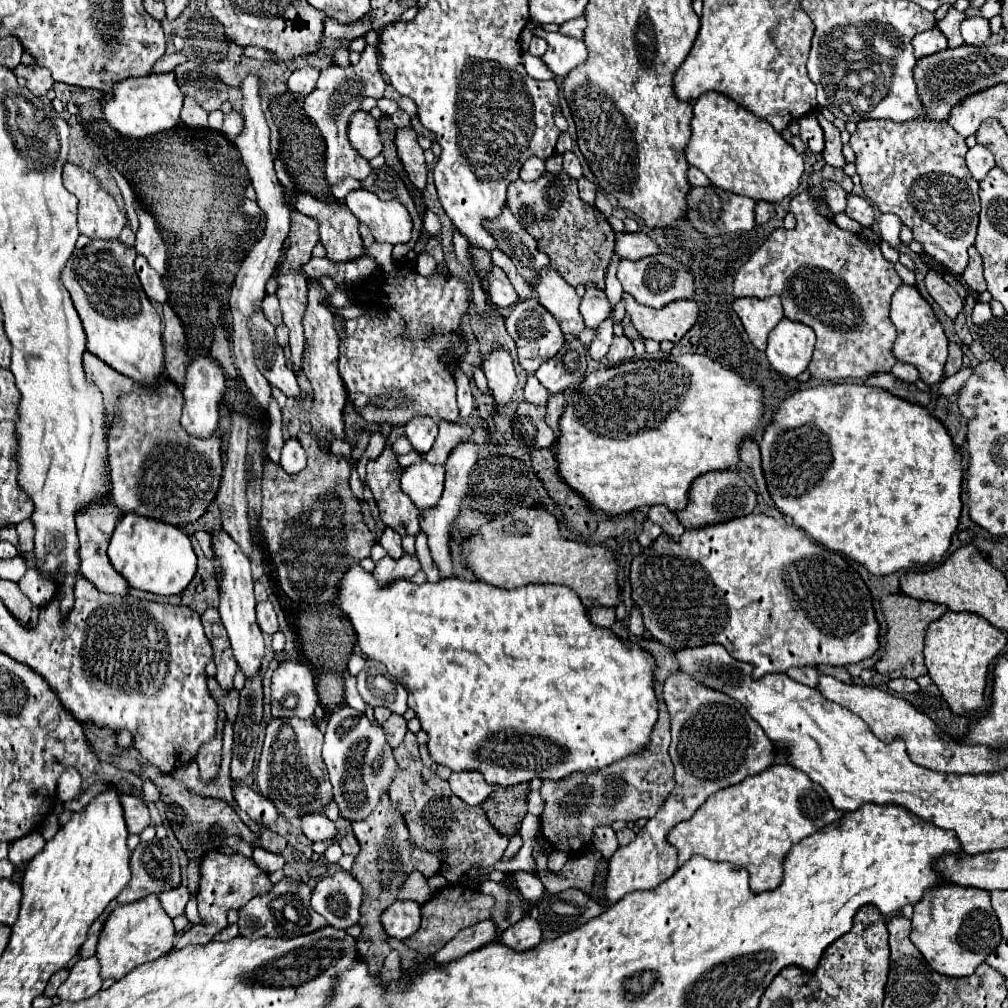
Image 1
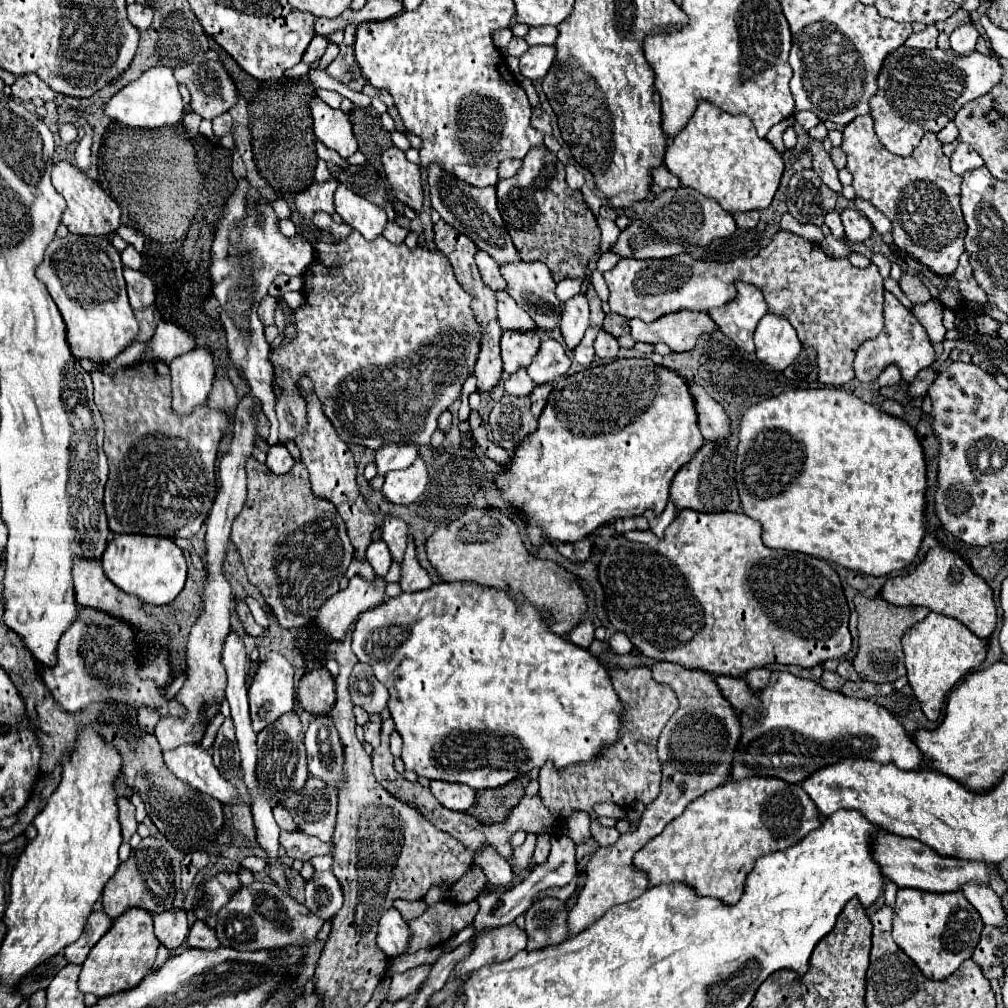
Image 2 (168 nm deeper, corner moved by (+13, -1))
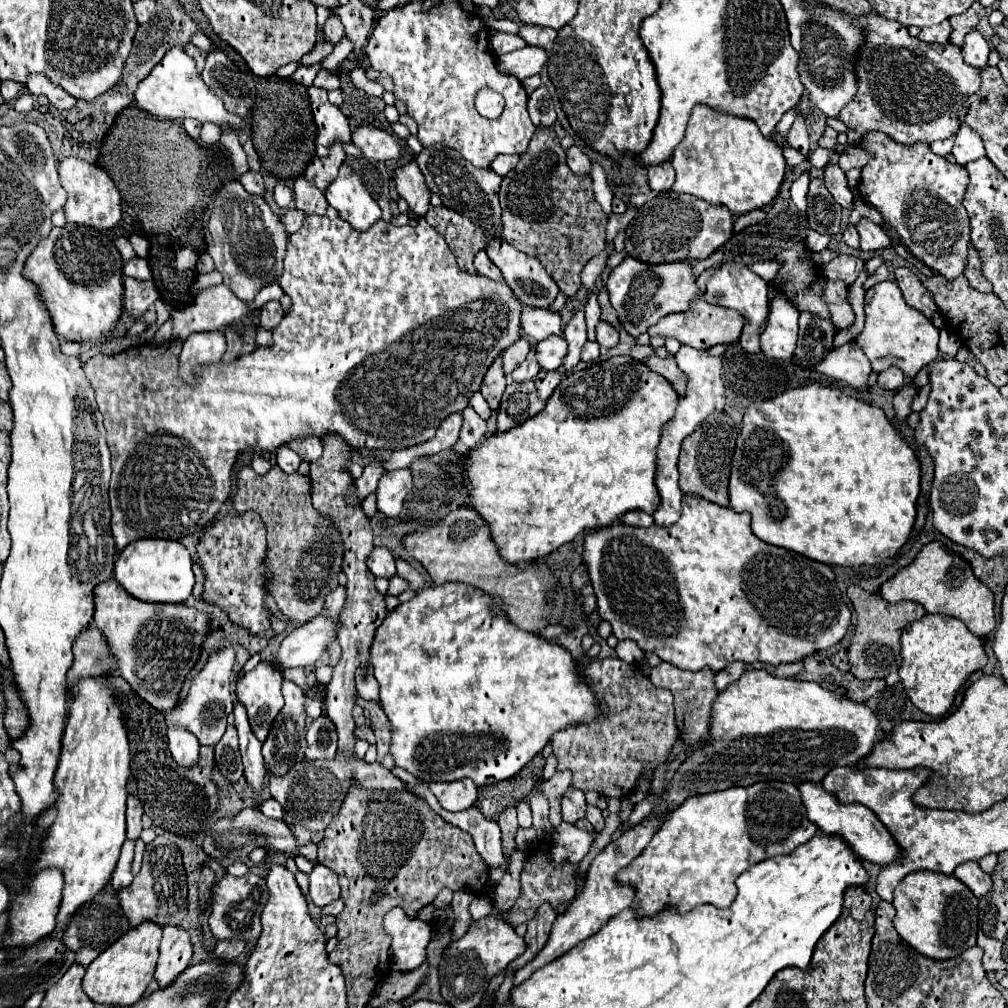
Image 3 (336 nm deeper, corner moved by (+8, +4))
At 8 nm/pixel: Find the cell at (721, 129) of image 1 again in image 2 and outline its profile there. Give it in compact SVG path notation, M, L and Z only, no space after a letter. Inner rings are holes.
M706 100L698 104L688 126L668 142L664 164L684 186L714 198L730 214L768 208L784 172L780 152L756 136L750 118L730 116Z

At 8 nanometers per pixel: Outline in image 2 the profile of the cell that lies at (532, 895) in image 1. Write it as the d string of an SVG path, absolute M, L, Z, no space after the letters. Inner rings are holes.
M484 848L478 858L474 858L474 864L482 866L482 870L486 872L488 876L488 882L492 886L498 886L498 888L510 888L514 884L514 872L510 868L510 864L498 854L494 852L492 848Z

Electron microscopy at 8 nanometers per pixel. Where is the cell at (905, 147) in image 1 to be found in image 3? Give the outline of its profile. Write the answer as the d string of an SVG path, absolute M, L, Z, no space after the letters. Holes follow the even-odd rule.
M867 133L863 141L867 143L865 149L875 157L863 167L861 197L881 213L883 221L897 231L905 247L929 269L949 281L963 275L969 249L969 217L961 205L969 185L965 167L951 165L925 143L899 145L883 133Z

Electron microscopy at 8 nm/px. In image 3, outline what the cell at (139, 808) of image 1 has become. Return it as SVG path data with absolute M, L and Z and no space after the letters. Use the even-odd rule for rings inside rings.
M127 797L127 839L137 839L141 833L141 817L143 805L137 797Z

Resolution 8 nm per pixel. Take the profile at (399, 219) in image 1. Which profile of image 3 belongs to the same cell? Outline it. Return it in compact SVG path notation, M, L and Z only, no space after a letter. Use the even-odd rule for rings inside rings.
M347 163L339 167L337 177L331 181L331 185L327 185L325 197L327 203L337 209L339 217L357 231L365 231L381 219L377 201L369 195L359 175Z

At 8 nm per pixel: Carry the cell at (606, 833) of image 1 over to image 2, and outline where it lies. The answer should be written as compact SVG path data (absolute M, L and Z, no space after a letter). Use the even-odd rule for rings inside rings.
M572 812L570 818L566 818L566 834L574 840L574 844L584 844L592 838L590 832L590 816L586 812Z

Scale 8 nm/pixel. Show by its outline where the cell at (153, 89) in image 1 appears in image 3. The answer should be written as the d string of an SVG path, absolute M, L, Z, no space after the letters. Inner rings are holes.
M181 45L171 47L165 57L159 61L159 65L139 83L135 91L135 103L139 109L165 119L197 119L201 123L215 123L225 131L243 131L245 121L239 115L229 113L223 107L223 101L205 85L201 79L201 73L197 71L195 59L185 53Z

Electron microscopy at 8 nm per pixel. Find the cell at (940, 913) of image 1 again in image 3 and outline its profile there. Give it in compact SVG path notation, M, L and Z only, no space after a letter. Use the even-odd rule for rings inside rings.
M915 871L909 873L895 889L893 907L897 909L897 915L893 919L893 925L897 933L919 953L931 959L953 959L961 955L965 949L975 945L977 939L977 923L979 923L979 911L977 911L977 897L953 875L941 875L933 871Z

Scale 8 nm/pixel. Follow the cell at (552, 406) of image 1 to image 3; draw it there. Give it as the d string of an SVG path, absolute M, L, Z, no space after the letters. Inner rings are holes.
M541 369L537 379L535 379L539 397L543 401L547 401L551 397L551 393L555 391L555 387L559 385L559 381L561 381L561 371L545 371L545 369Z

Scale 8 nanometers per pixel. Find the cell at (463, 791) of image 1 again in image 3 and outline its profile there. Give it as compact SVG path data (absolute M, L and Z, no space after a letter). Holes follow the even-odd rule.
M469 779L429 785L445 811L465 811L477 801L477 787Z

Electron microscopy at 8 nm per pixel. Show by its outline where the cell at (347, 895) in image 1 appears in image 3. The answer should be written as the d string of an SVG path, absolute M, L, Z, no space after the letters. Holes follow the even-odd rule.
M325 865L313 867L309 875L309 895L317 907L325 907L331 901L339 899L339 881L335 871L327 869Z

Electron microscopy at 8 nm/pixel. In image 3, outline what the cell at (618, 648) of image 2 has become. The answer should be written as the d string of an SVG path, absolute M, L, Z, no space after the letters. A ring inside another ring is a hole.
M629 639L619 641L617 647L615 647L615 653L617 653L619 659L623 659L627 663L641 663L643 657L645 657L645 653L637 647L637 643L635 641L629 641Z

